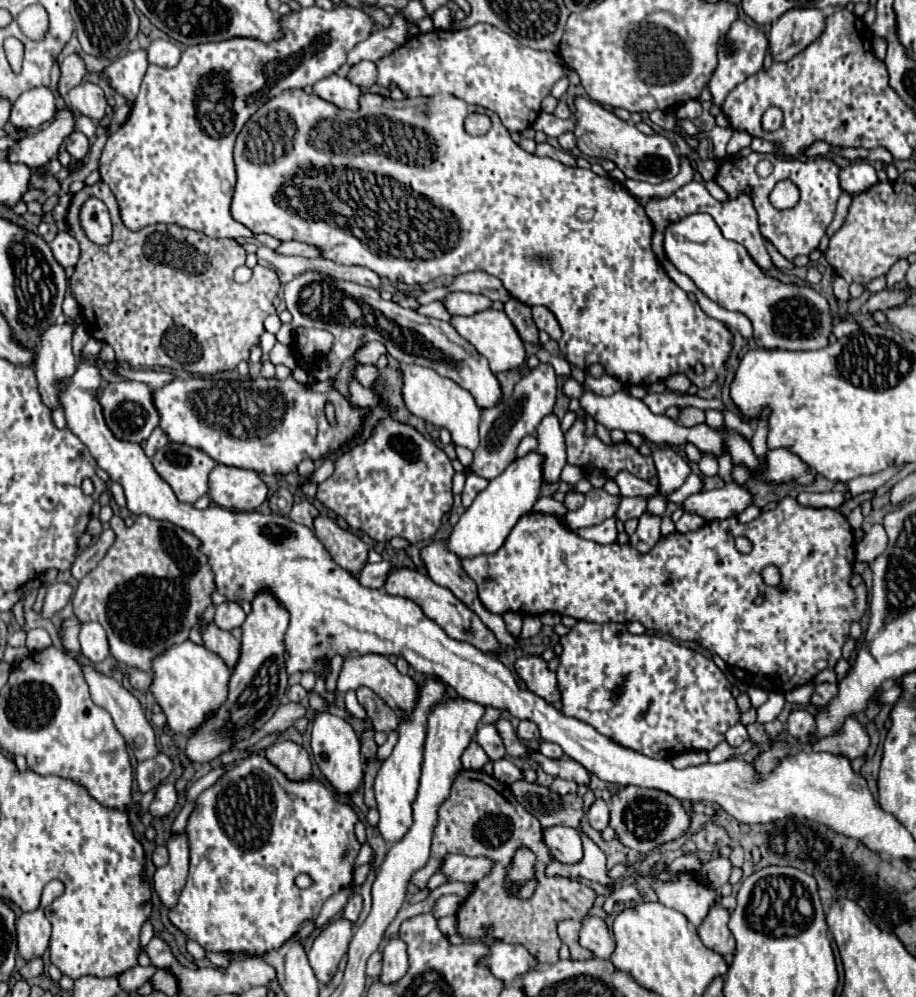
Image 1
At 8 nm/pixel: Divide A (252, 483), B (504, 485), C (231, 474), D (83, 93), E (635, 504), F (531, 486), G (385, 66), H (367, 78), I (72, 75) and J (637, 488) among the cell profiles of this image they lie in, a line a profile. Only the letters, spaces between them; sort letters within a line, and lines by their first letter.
A C
B F
D
E
G
H
I
J

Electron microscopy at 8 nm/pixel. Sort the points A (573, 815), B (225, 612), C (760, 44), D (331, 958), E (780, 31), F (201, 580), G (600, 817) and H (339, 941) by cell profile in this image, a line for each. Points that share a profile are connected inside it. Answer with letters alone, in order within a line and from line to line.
A
B
C
D H
E
F
G

